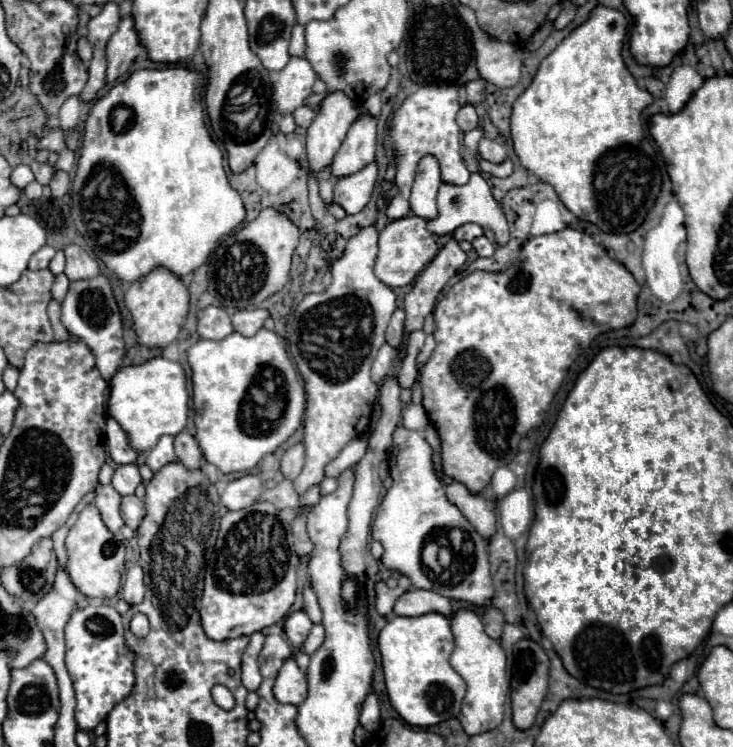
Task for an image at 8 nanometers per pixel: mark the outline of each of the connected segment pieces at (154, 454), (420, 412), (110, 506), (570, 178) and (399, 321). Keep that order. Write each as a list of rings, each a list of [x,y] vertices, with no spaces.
[[[163,436],[159,438],[157,446],[153,450],[147,452],[145,456],[145,464],[157,472],[161,466],[165,466],[167,462],[173,462],[175,460],[175,452],[173,452],[173,436]]]
[[[407,404],[403,408],[403,418],[401,418],[401,424],[409,430],[423,430],[427,426],[429,418],[425,414],[425,408],[423,406],[415,406],[415,404]]]
[[[97,486],[95,488],[95,506],[99,508],[105,526],[113,534],[117,534],[125,522],[121,518],[121,510],[119,510],[121,496],[113,490],[113,486]]]
[[[595,6],[589,18],[543,58],[531,84],[515,100],[511,114],[511,138],[519,162],[539,180],[551,184],[559,200],[575,216],[613,234],[627,234],[639,228],[661,188],[661,166],[655,152],[651,154],[647,146],[641,146],[641,110],[653,102],[653,96],[637,86],[623,62],[623,47],[630,26],[623,12]]]
[[[397,308],[391,316],[389,326],[387,326],[387,342],[393,348],[399,348],[399,344],[403,340],[403,320],[405,320],[405,312],[401,308]]]

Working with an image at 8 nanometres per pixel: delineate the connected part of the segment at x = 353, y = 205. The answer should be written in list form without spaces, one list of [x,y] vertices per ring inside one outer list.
[[[377,162],[367,164],[355,174],[341,176],[333,186],[333,200],[345,208],[347,214],[357,214],[371,200],[377,180]]]

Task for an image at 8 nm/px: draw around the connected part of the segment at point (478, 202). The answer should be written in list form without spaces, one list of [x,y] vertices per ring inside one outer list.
[[[473,172],[469,182],[461,184],[461,186],[443,182],[439,186],[439,194],[437,194],[437,212],[439,212],[437,218],[427,220],[427,230],[437,234],[437,236],[451,234],[451,232],[455,232],[455,228],[473,222],[473,224],[479,224],[485,230],[485,236],[493,244],[505,244],[509,240],[509,226],[507,226],[507,218],[503,214],[503,208],[493,198],[489,182],[479,172]]]

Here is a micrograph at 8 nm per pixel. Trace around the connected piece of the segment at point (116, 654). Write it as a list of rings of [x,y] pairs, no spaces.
[[[89,604],[85,608],[79,608],[73,612],[71,622],[67,624],[65,642],[65,664],[77,696],[75,720],[79,728],[91,730],[107,718],[113,706],[117,706],[123,698],[129,696],[135,684],[133,654],[125,648],[121,614],[109,604]]]

